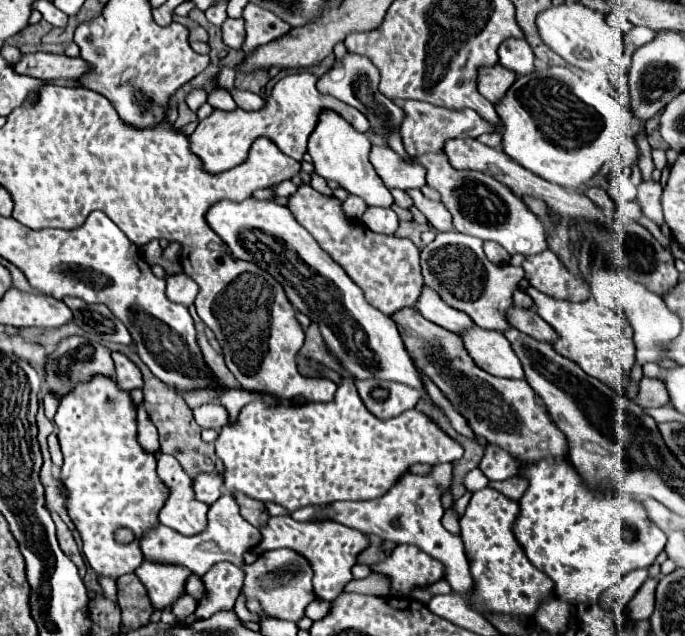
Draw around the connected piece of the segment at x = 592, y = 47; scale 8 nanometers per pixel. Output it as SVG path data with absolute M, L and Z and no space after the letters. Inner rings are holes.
M562 3L552 5L536 17L536 25L542 31L542 41L552 47L560 57L564 57L570 65L576 65L584 71L592 71L596 67L606 69L624 53L624 37L620 31L610 29L600 11L584 7L582 3Z

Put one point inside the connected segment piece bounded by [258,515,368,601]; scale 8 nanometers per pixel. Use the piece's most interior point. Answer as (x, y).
(332, 548)

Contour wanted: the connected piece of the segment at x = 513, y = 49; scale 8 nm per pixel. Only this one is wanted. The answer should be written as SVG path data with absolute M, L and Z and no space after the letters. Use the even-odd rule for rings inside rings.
M506 39L498 49L500 65L514 71L516 75L528 75L536 71L534 67L534 51L524 39Z

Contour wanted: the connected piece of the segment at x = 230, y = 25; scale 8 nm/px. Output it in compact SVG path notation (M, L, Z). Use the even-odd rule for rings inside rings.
M226 19L224 25L222 25L222 37L224 37L224 43L228 47L234 47L234 49L240 49L244 39L246 39L246 27L244 27L244 19Z

